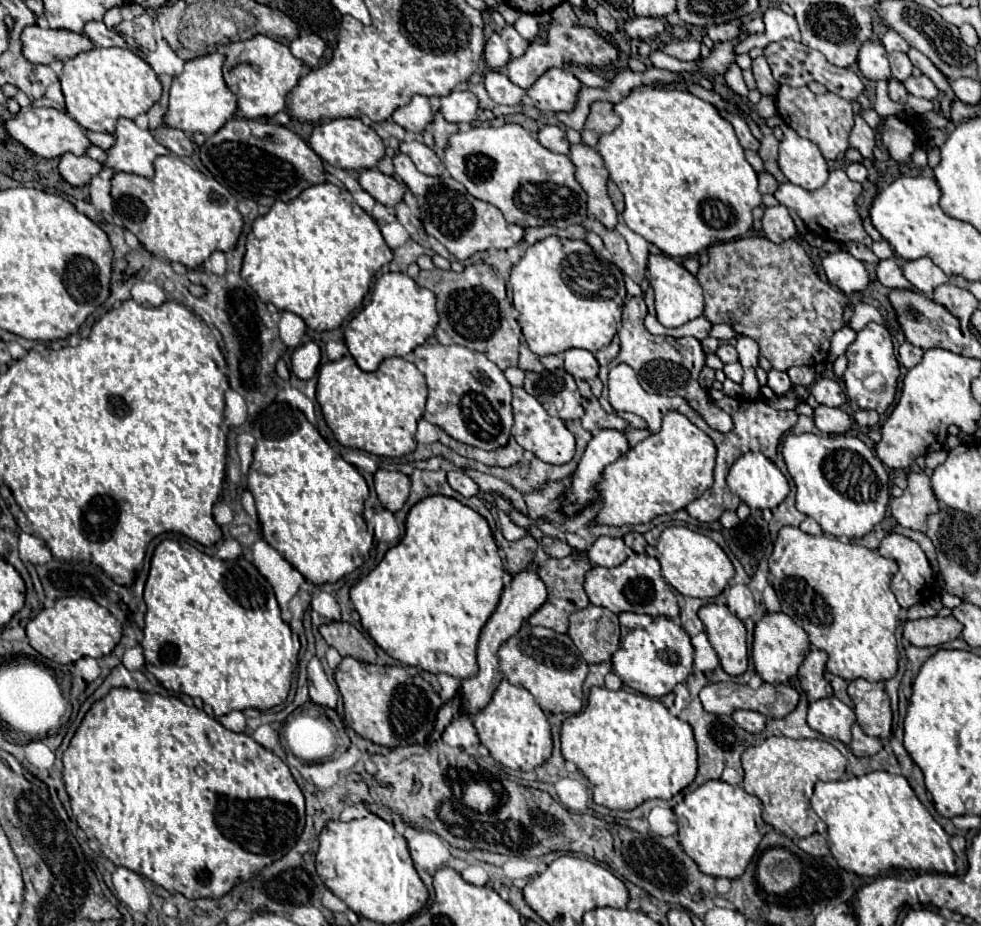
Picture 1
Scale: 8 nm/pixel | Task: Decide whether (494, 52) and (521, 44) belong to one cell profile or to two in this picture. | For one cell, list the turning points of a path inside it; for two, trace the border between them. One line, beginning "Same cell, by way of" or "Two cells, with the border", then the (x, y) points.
Two cells, with the border (499, 33), (499, 35), (502, 37), (502, 40), (506, 43), (506, 46), (510, 51), (511, 57)

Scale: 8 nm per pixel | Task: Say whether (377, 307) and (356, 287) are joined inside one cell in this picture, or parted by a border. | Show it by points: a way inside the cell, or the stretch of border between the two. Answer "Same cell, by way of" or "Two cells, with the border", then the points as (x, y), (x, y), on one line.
Two cells, with the border (370, 294), (372, 284), (374, 283), (374, 280), (377, 276)

